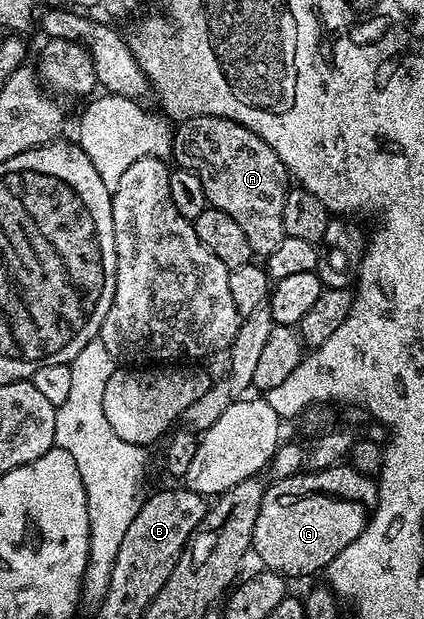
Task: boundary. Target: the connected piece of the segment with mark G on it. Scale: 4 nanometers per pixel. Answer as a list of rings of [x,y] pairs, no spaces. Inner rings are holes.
[[[333,465],[324,471],[292,475],[288,479],[267,484],[266,494],[260,503],[260,515],[256,515],[256,527],[252,531],[252,553],[258,556],[265,568],[280,573],[287,579],[321,574],[364,531],[378,505],[378,481],[356,471],[353,465]]]

